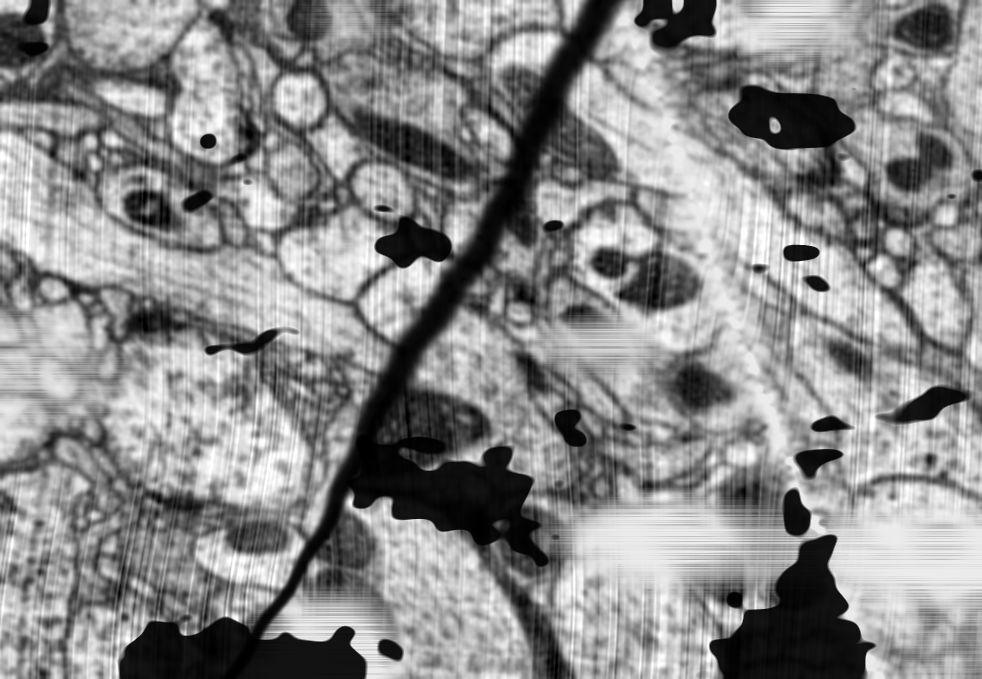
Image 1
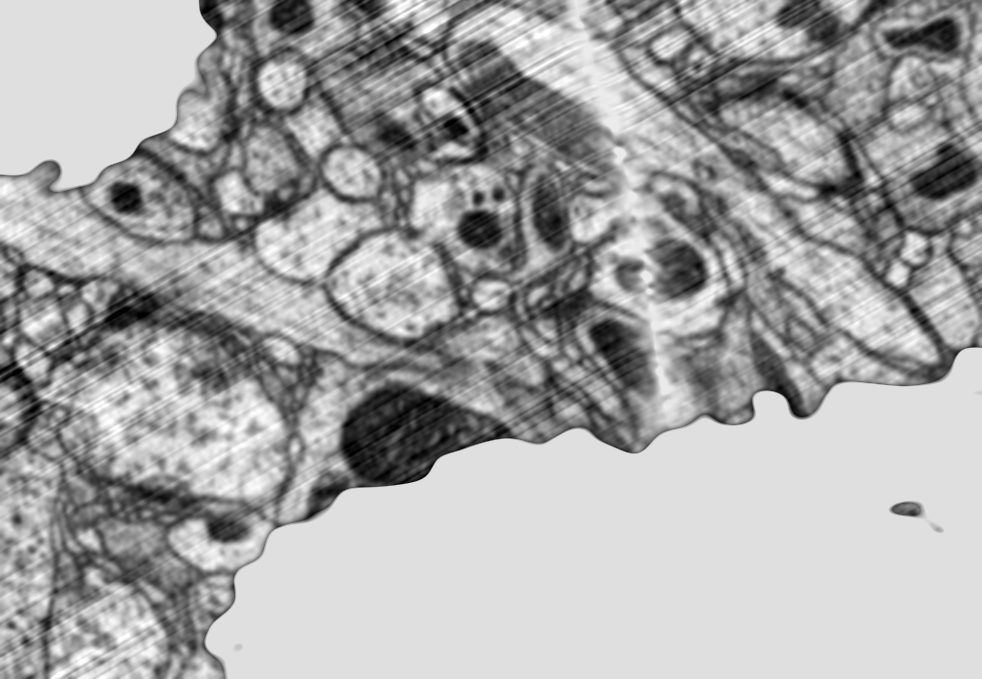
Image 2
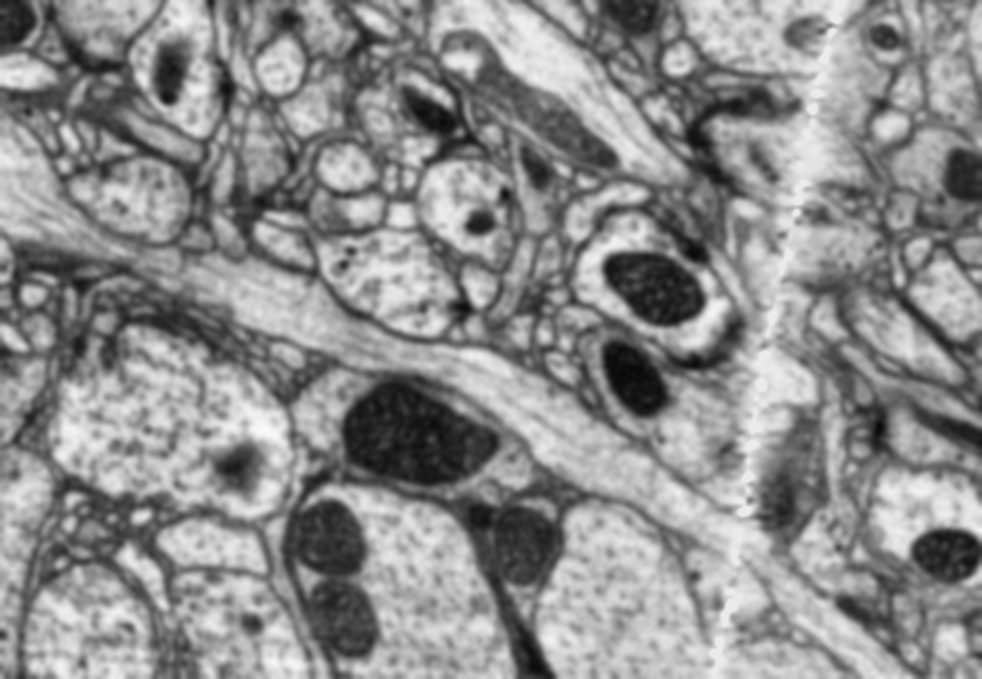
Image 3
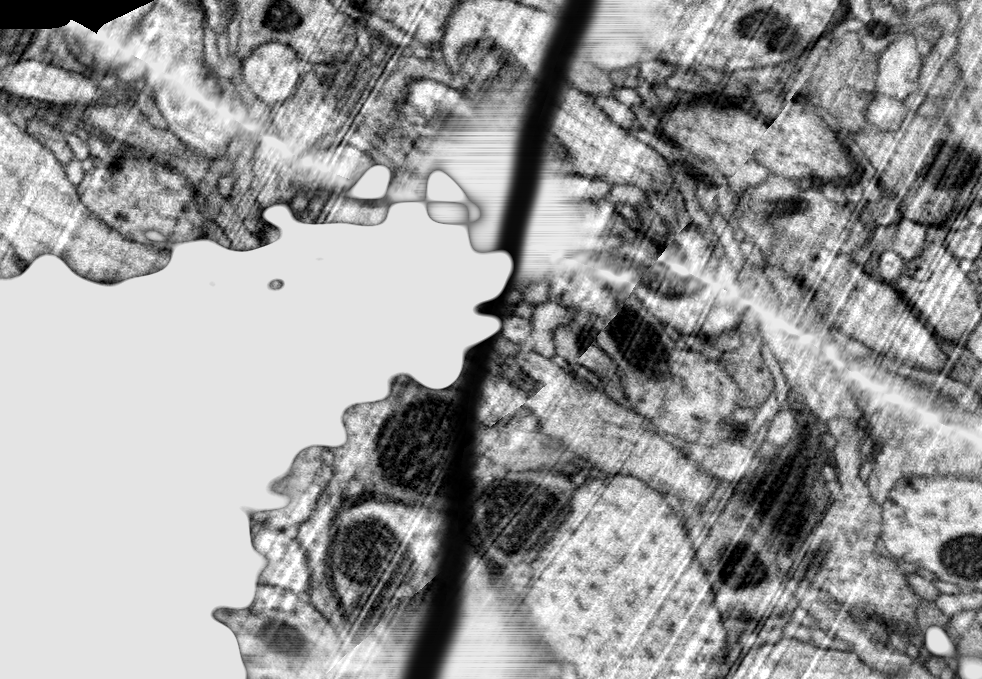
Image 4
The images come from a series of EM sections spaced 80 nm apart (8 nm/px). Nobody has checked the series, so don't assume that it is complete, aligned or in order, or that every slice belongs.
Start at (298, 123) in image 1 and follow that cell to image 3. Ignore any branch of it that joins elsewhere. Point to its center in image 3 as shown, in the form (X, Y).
(280, 68)

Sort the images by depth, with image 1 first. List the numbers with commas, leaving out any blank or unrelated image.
1, 2, 4, 3

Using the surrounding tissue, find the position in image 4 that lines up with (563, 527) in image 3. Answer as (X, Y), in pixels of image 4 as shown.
(565, 501)

